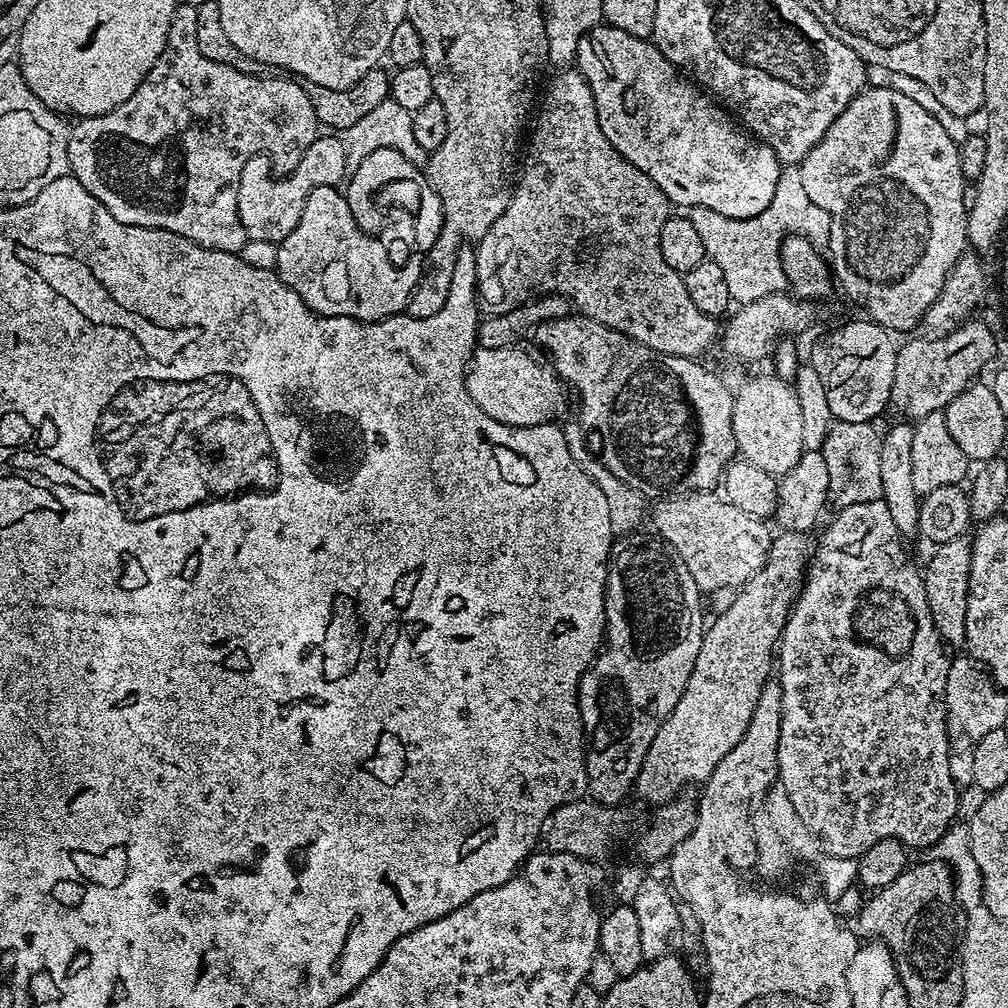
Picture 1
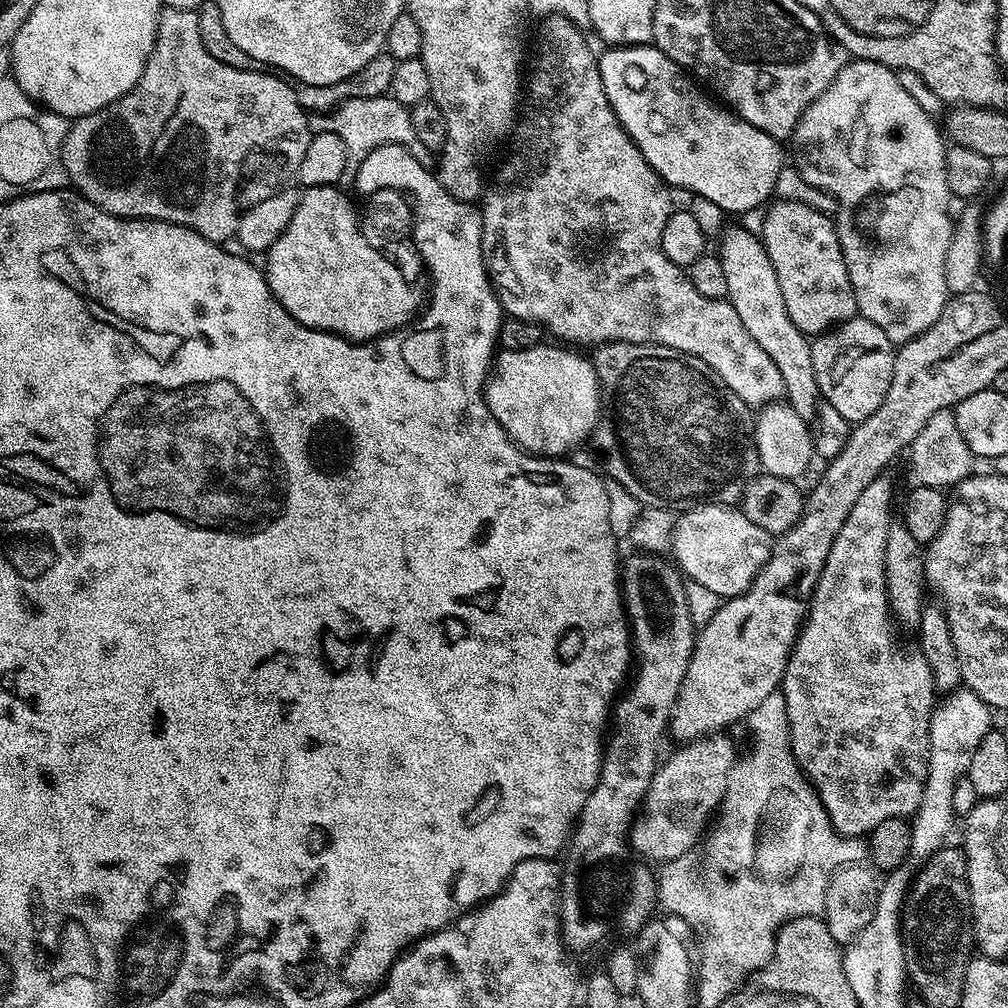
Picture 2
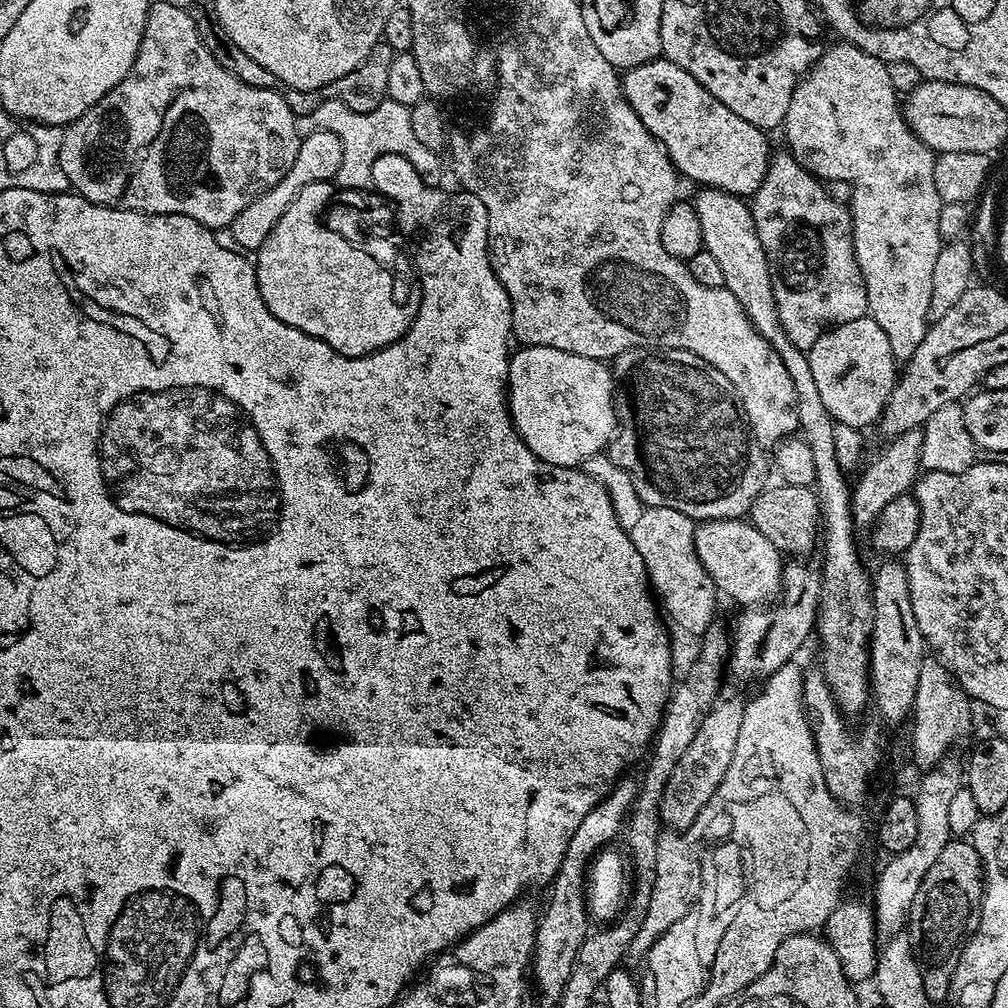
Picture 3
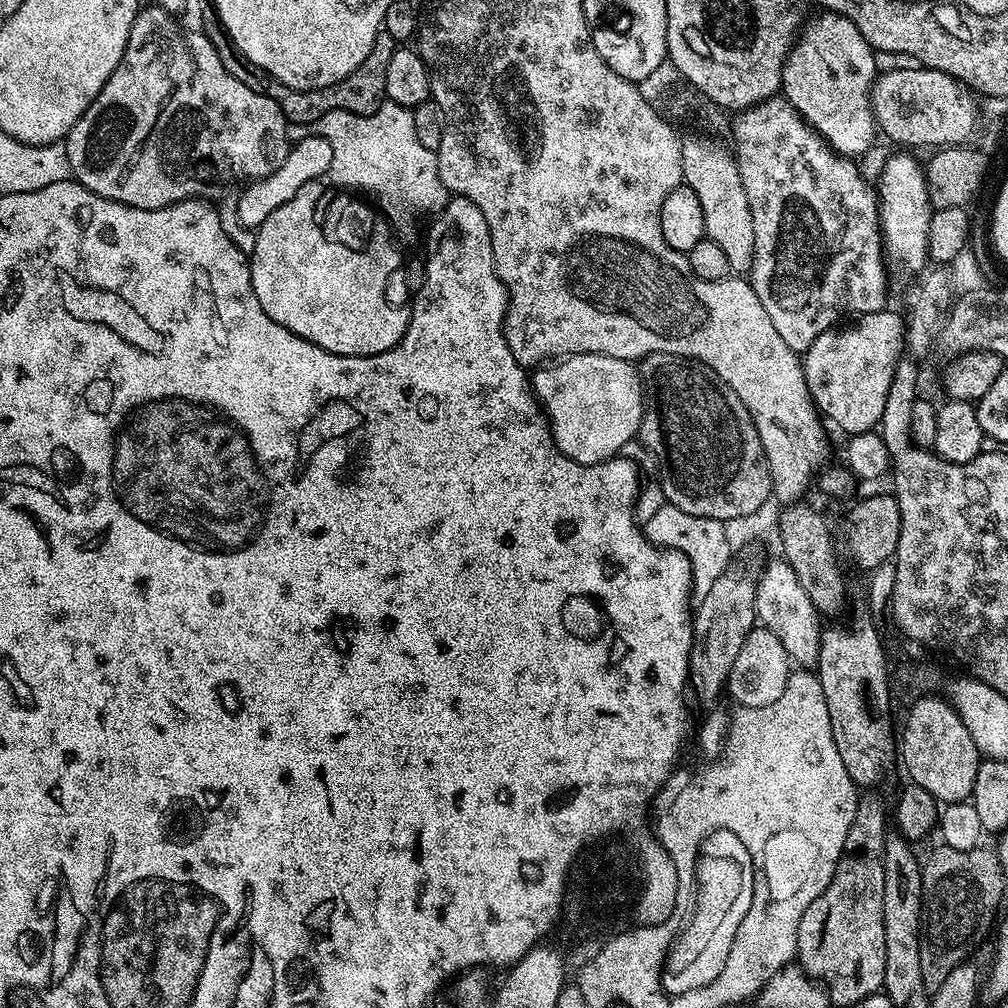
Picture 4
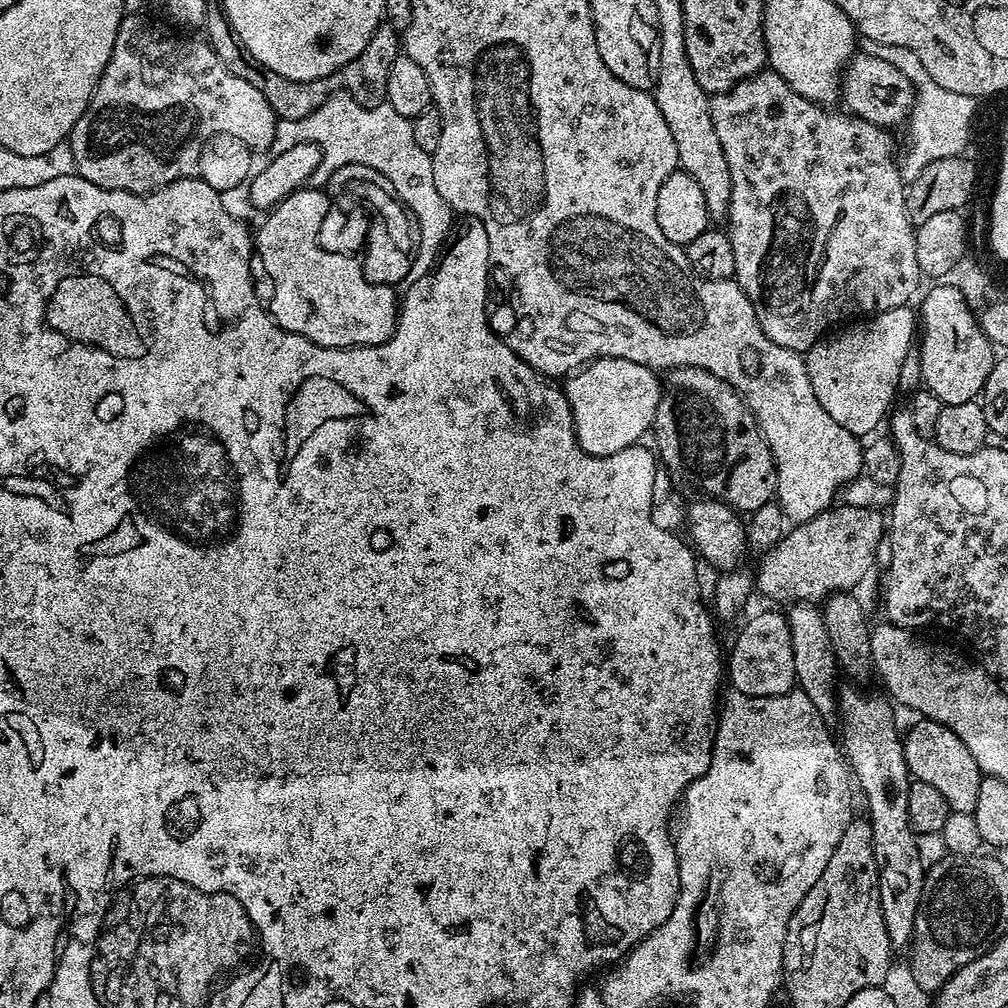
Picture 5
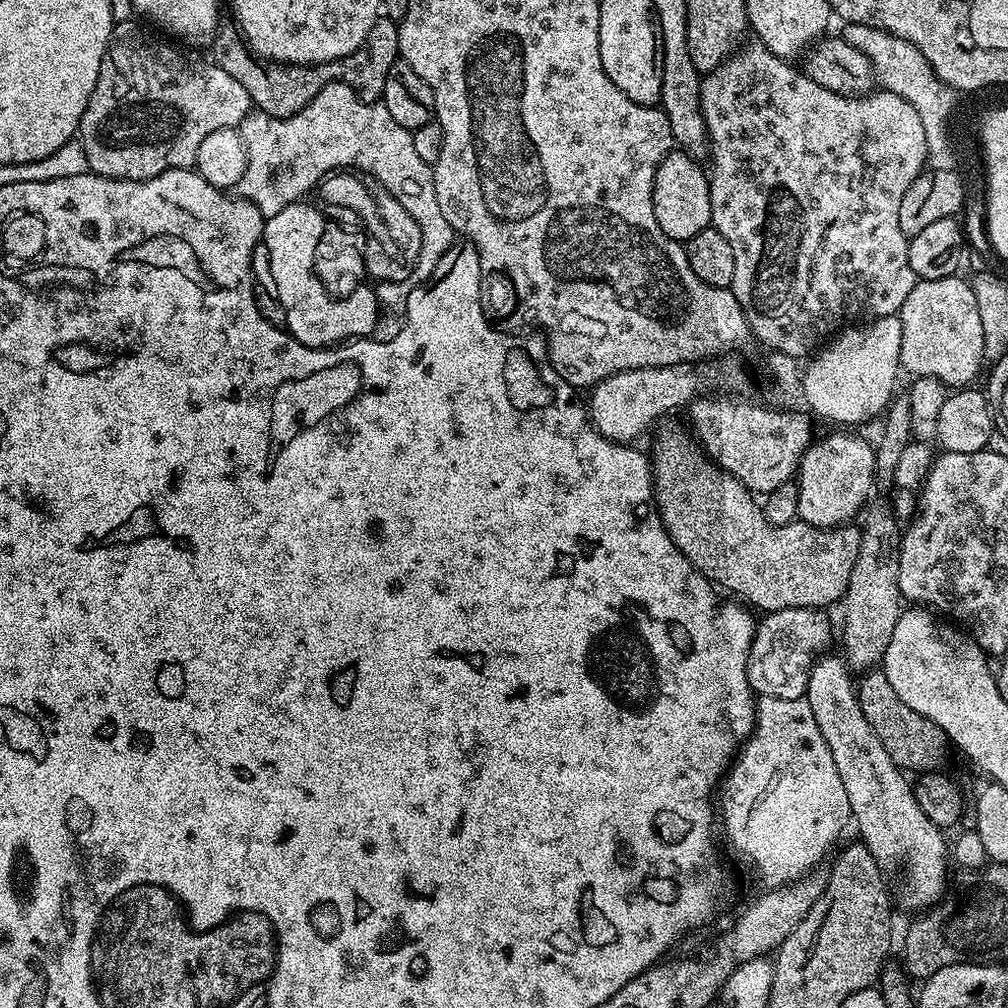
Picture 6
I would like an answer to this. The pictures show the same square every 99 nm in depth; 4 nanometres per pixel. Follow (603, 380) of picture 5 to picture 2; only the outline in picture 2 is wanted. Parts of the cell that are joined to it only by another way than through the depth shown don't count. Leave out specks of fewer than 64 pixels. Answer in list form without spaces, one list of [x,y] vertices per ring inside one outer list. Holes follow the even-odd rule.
[[[540,344],[537,348],[516,348],[513,352],[501,351],[495,357],[494,367],[484,385],[484,401],[490,414],[506,430],[506,434],[525,452],[543,454],[549,458],[560,458],[581,447],[584,439],[593,435],[596,419],[600,417],[600,383],[596,381],[596,371],[589,359],[567,352],[567,347],[547,348]]]

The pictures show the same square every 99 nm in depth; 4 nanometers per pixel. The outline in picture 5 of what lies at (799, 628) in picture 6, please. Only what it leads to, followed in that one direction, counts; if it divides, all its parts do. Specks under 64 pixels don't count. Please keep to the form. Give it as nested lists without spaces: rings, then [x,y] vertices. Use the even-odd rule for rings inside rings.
[[[760,612],[752,616],[740,628],[736,641],[732,644],[732,653],[726,656],[726,676],[732,679],[731,687],[735,691],[747,696],[781,696],[793,691],[796,684],[796,671],[794,670],[794,650],[790,638],[788,617],[781,612]]]

